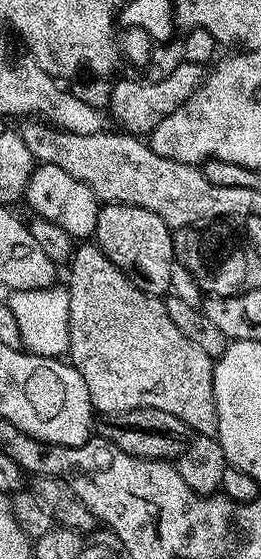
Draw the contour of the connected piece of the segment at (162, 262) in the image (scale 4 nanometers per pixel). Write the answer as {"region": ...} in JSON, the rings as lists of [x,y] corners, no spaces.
{"region":[[[121,202],[101,205],[94,242],[142,292],[164,296],[171,291],[170,272],[174,265],[174,234],[164,223],[162,216],[154,216],[154,212],[146,208],[127,206]]]}

